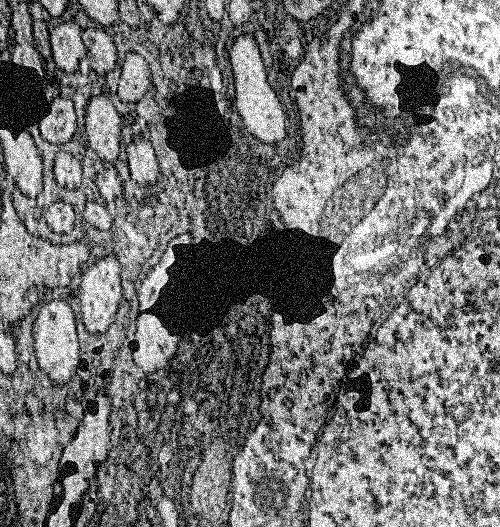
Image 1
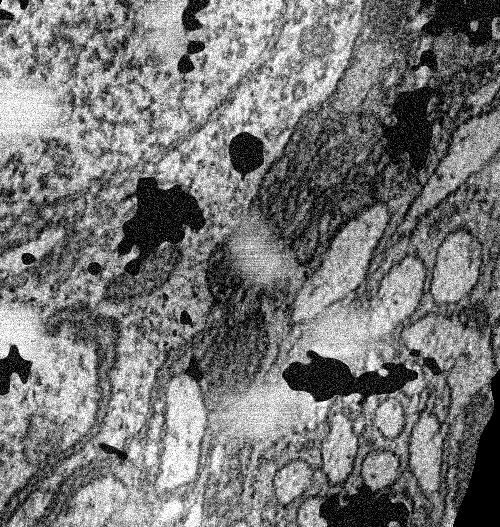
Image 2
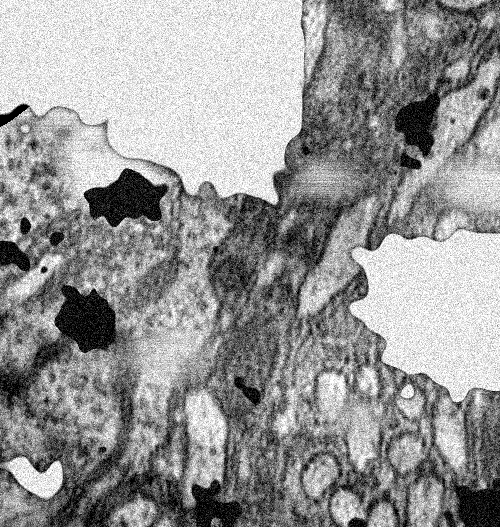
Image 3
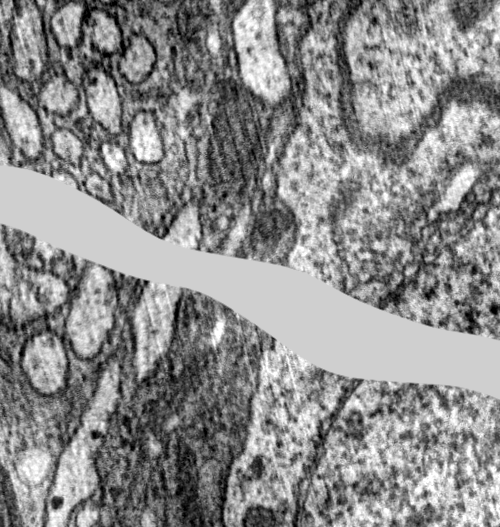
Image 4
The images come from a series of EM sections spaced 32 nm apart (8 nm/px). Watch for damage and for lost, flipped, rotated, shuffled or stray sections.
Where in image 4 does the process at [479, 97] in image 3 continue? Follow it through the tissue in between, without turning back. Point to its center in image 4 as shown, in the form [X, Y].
[76, 479]

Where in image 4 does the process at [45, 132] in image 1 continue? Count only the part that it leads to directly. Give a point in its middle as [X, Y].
[58, 95]

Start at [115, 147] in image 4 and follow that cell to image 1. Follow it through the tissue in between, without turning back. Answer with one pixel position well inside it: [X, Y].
[110, 185]

